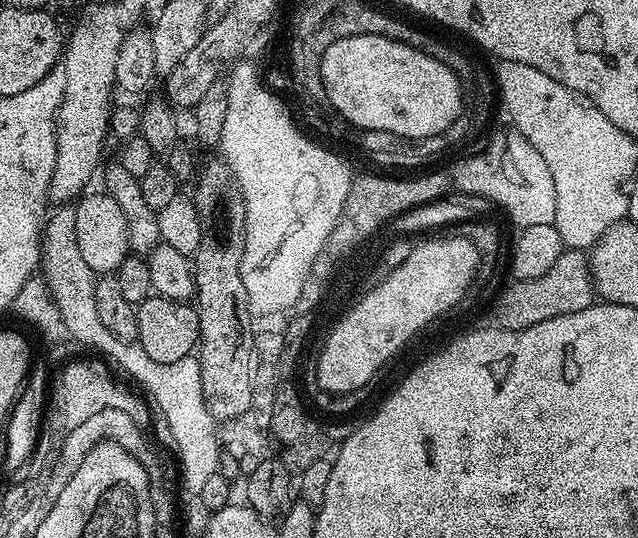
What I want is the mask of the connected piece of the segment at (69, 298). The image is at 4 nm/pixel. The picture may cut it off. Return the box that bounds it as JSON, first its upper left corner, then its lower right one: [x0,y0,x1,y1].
[43,206,222,494]

